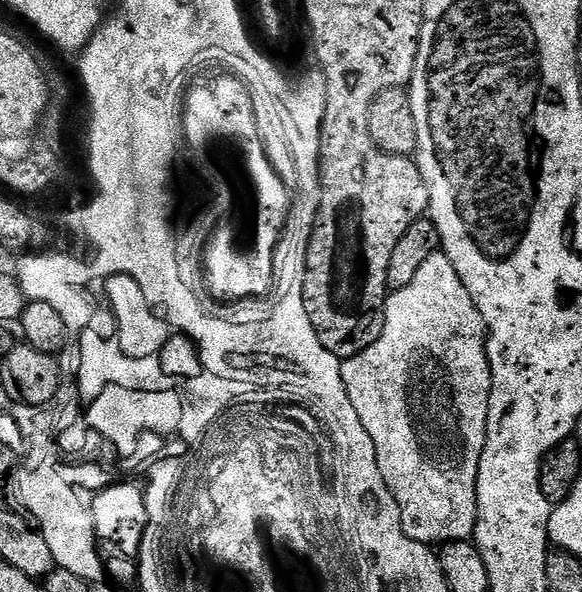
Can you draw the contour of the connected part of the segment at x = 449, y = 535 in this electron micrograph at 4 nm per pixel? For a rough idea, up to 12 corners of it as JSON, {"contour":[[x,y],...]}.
{"contour":[[443,252],[341,361],[410,540],[476,533],[492,369]]}

